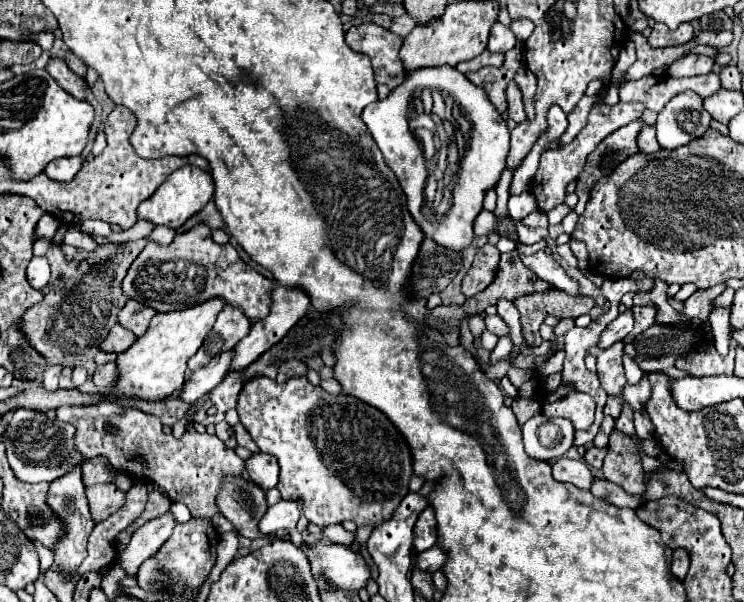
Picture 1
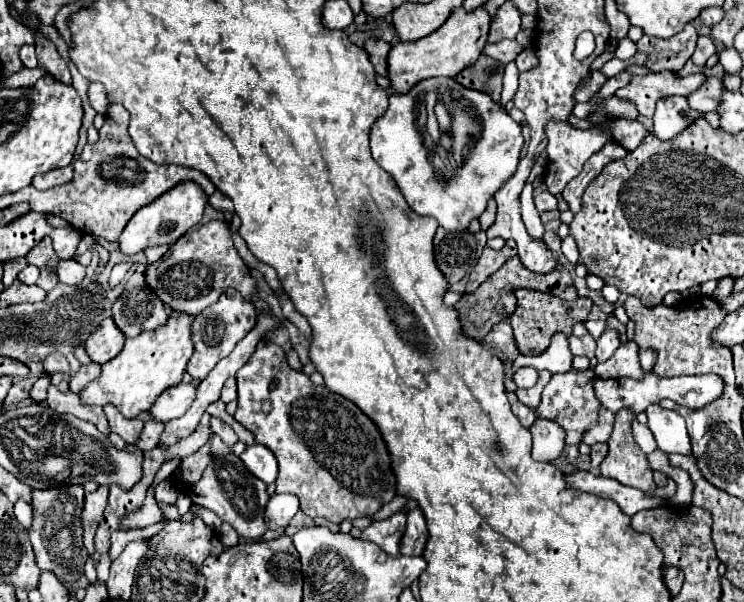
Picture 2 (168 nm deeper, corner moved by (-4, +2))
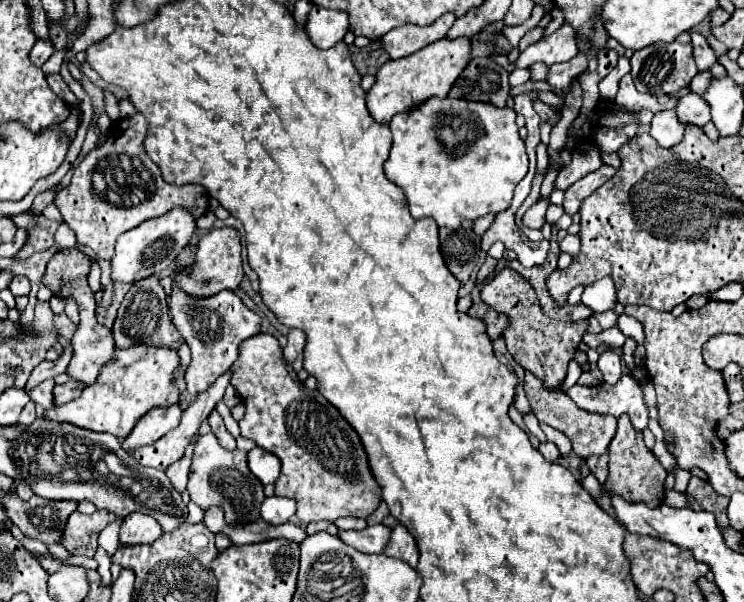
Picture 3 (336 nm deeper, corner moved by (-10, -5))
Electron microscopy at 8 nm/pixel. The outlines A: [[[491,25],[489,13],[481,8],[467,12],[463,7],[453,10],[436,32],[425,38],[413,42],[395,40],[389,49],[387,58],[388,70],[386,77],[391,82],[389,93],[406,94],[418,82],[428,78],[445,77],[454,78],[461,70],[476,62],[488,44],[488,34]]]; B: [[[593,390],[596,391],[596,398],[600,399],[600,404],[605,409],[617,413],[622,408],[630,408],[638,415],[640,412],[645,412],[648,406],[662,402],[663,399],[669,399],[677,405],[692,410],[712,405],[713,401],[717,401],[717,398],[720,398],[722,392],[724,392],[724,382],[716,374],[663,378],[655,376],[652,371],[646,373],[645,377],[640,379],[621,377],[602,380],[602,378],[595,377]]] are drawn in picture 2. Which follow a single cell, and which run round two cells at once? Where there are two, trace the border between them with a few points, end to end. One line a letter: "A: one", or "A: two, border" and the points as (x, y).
A: one
B: one

